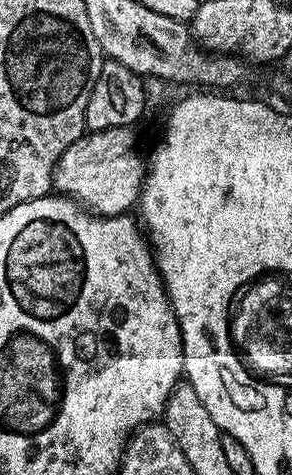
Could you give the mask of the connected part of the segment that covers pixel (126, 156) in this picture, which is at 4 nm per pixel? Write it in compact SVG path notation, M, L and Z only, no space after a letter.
M118 127L108 131L83 134L76 143L69 145L69 149L65 149L65 153L57 161L53 176L54 190L58 194L70 196L76 203L97 215L128 214L138 204L145 178L145 159L139 156L139 151L135 148L135 133L134 130L126 127Z

